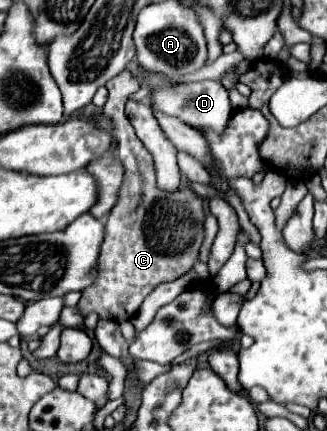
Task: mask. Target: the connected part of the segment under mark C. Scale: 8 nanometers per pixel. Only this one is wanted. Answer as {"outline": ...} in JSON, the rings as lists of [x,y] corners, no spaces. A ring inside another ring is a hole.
{"outline":[[[123,70],[107,84],[109,100],[103,113],[113,122],[115,136],[119,140],[119,160],[125,176],[119,190],[119,200],[113,206],[107,224],[105,240],[99,250],[97,280],[81,290],[79,308],[87,316],[91,310],[103,320],[129,320],[139,310],[147,294],[151,294],[161,282],[169,282],[189,272],[197,260],[199,246],[203,242],[203,200],[189,188],[167,194],[155,184],[153,156],[143,148],[133,126],[125,116],[125,102],[139,90],[139,82],[131,70]]]}

